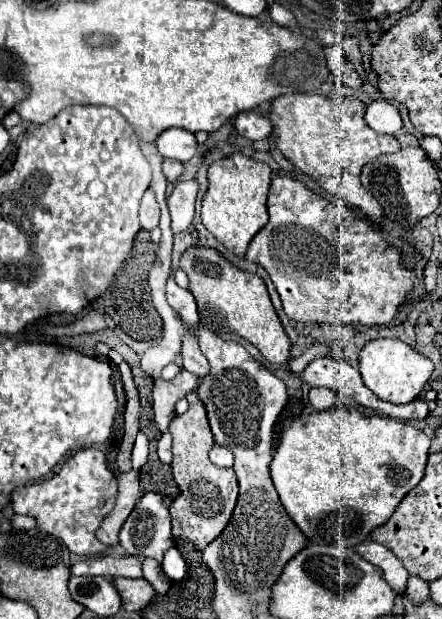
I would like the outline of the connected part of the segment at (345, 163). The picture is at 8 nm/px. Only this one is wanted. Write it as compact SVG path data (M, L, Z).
M293 94L279 96L271 102L267 118L273 124L277 150L307 178L315 180L325 194L333 194L349 208L357 208L367 220L379 224L383 208L363 188L359 176L363 164L379 154L399 152L395 136L377 134L365 122L365 102L361 100L335 100L319 94Z

